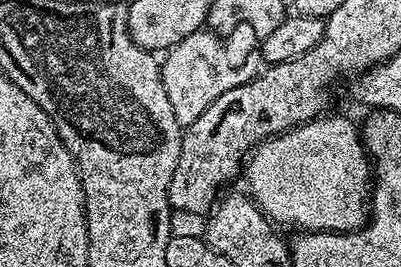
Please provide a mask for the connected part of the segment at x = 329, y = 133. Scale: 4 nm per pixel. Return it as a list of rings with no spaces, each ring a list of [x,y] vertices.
[[[328,116],[315,117],[313,121],[295,125],[277,137],[261,141],[247,158],[247,192],[261,213],[277,226],[293,225],[293,230],[309,233],[351,233],[353,229],[361,228],[369,216],[370,182],[374,173],[361,130],[357,122],[355,125],[348,117]]]

